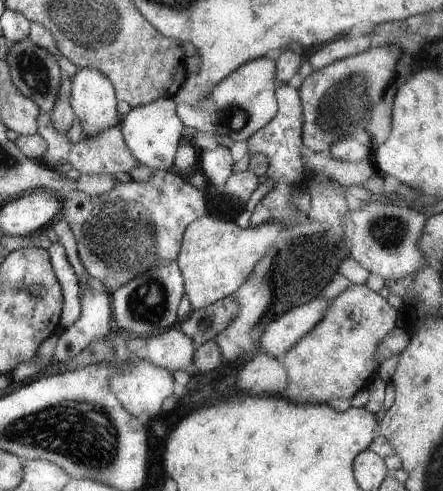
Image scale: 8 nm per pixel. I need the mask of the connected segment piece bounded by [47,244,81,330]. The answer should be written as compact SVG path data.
M61 244L49 246L47 254L49 254L51 268L55 272L55 278L57 278L59 286L61 286L61 292L63 292L63 310L61 310L59 330L67 330L81 316L81 288L79 288L79 280L75 276L73 266L69 264L65 248Z

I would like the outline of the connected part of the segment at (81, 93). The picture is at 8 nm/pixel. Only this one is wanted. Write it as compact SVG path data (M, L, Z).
M77 70L71 82L69 104L85 138L95 138L121 122L115 88L111 80L97 70Z

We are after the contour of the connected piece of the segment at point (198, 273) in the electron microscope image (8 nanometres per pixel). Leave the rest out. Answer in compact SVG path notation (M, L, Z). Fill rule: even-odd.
M203 216L185 228L181 252L175 260L185 280L185 296L191 302L191 310L203 310L227 296L233 296L253 272L253 266L263 258L267 248L275 242L285 226L279 222L265 222L259 226L239 228L235 222L221 222L213 216Z

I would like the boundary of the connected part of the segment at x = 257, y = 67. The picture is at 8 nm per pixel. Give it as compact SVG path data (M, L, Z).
M273 56L257 58L233 70L227 78L215 84L213 90L199 102L177 104L177 116L183 122L183 126L193 128L201 134L219 134L231 138L233 142L245 142L275 118L279 108L275 90L277 90L275 58Z

